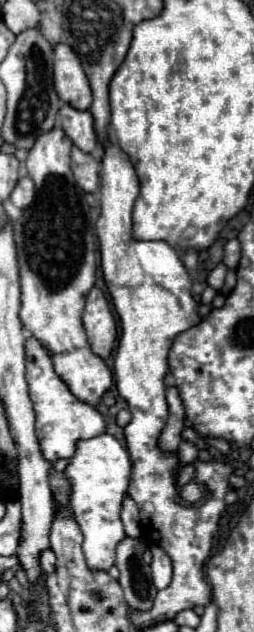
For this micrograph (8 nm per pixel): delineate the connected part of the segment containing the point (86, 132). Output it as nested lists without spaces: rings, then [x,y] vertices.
[[[63,105],[59,111],[59,123],[73,145],[79,147],[83,153],[93,153],[97,149],[97,135],[89,111],[77,111],[71,109],[71,105]]]

